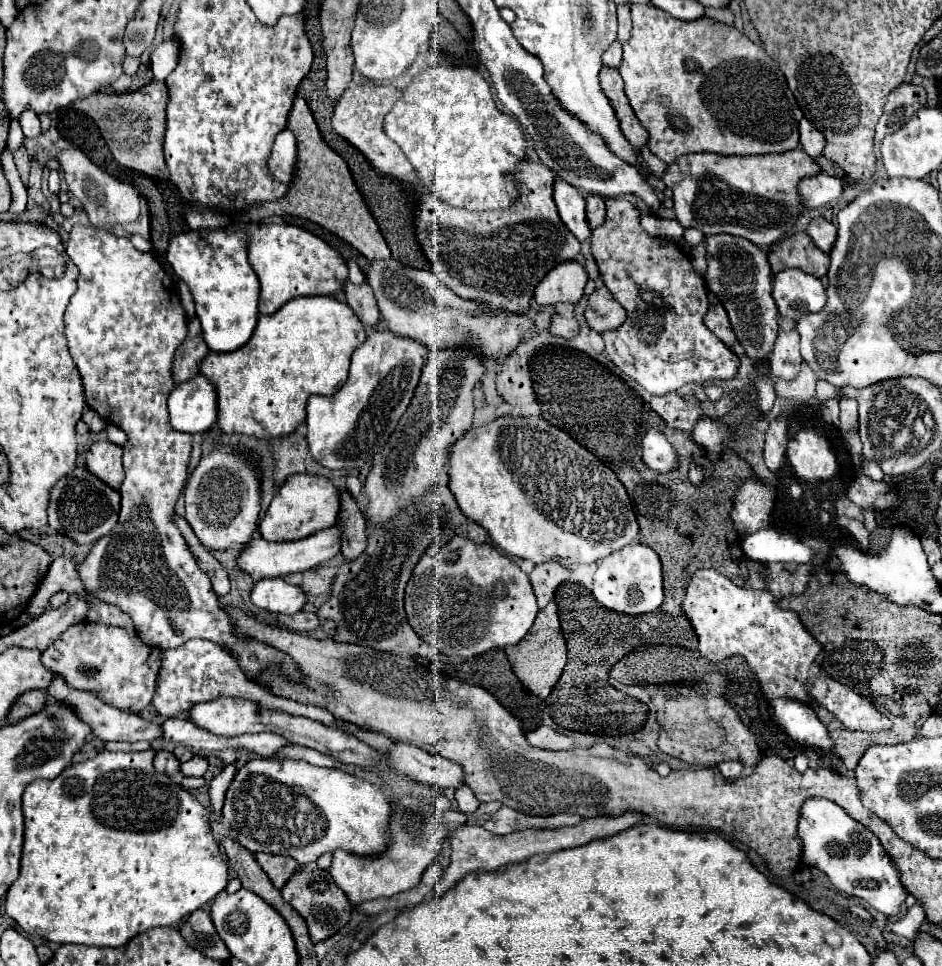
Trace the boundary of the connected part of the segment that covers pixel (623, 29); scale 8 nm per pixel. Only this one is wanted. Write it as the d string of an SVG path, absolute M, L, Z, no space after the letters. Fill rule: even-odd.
M617 4L617 20L619 20L619 42L625 42L631 32L631 16L629 16L629 6L627 4Z

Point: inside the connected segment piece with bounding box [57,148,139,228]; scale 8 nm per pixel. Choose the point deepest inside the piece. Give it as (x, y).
(106, 200)

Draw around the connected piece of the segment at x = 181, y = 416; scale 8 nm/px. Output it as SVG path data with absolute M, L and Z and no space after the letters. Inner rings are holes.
M203 374L177 384L169 396L171 426L181 432L205 432L217 422L217 390Z

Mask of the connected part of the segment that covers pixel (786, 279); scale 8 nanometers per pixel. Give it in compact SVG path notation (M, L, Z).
M787 268L773 276L773 298L779 314L789 322L821 312L827 304L827 292L821 280L801 268Z

